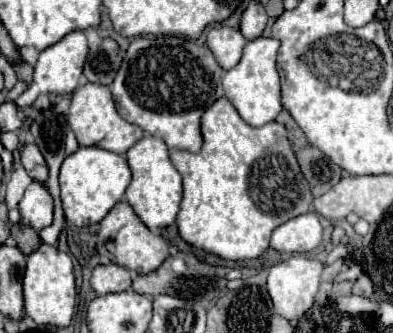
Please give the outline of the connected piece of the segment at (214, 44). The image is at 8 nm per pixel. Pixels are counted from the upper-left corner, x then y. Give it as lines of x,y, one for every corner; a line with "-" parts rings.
219,25
219,27
213,27
207,35
207,47
215,55
221,69
225,69
225,71
239,63
245,43
247,41
241,35
241,31
233,29
233,27

